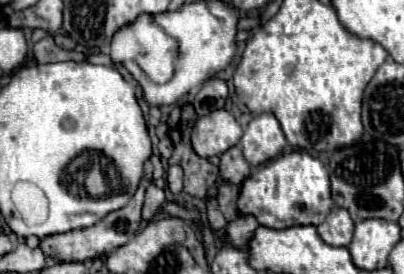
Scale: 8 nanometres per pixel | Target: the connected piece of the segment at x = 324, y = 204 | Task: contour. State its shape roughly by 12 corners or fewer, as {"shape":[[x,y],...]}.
{"shape":[[283,153],[243,181],[239,215],[277,231],[319,225],[327,169]]}

